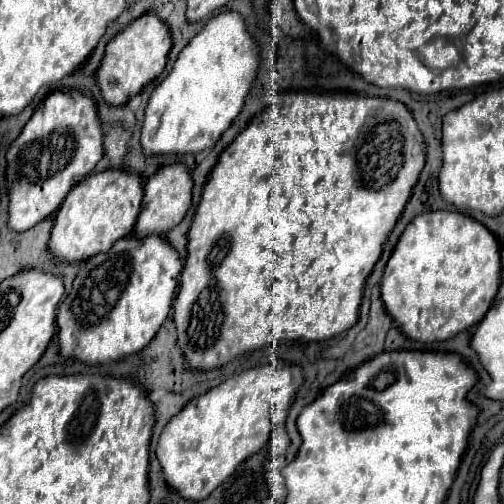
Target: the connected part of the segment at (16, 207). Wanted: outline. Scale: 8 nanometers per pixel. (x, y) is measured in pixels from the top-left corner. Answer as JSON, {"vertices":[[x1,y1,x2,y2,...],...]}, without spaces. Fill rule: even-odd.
{"vertices":[[52,92,32,114,22,134,10,146,6,158,8,182,8,226,26,232,40,220,54,214,72,186,86,178,104,156,104,124,98,118,94,100,80,92]]}

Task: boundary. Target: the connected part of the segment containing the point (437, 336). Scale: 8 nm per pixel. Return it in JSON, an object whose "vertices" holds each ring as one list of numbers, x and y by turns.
{"vertices":[[434,210,418,214,400,234,382,276,382,300,408,338,434,342,478,324,500,284,502,258,496,236,466,214]]}

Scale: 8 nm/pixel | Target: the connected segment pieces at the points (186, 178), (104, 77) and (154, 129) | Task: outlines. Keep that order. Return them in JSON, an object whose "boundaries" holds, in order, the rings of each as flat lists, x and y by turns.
{"boundaries":[[[168,164,168,166,160,168,154,176,150,176,144,186,142,212,136,220,134,234,138,238,146,238,146,234,162,234,164,236,168,230,178,226,192,204,192,186,194,186,194,182,192,182,190,170,184,164]],[[146,12,140,18,136,18,130,26,126,26,120,34,116,34,106,46,106,54,98,70,98,86,102,98,112,106,126,104,148,82,152,82,162,74,170,48,172,48,172,38,168,26,162,22,162,18,156,12]],[[234,10,210,18,150,96,142,126,144,154,194,154,212,148,240,114,258,66,258,46,248,34,244,18]]]}

